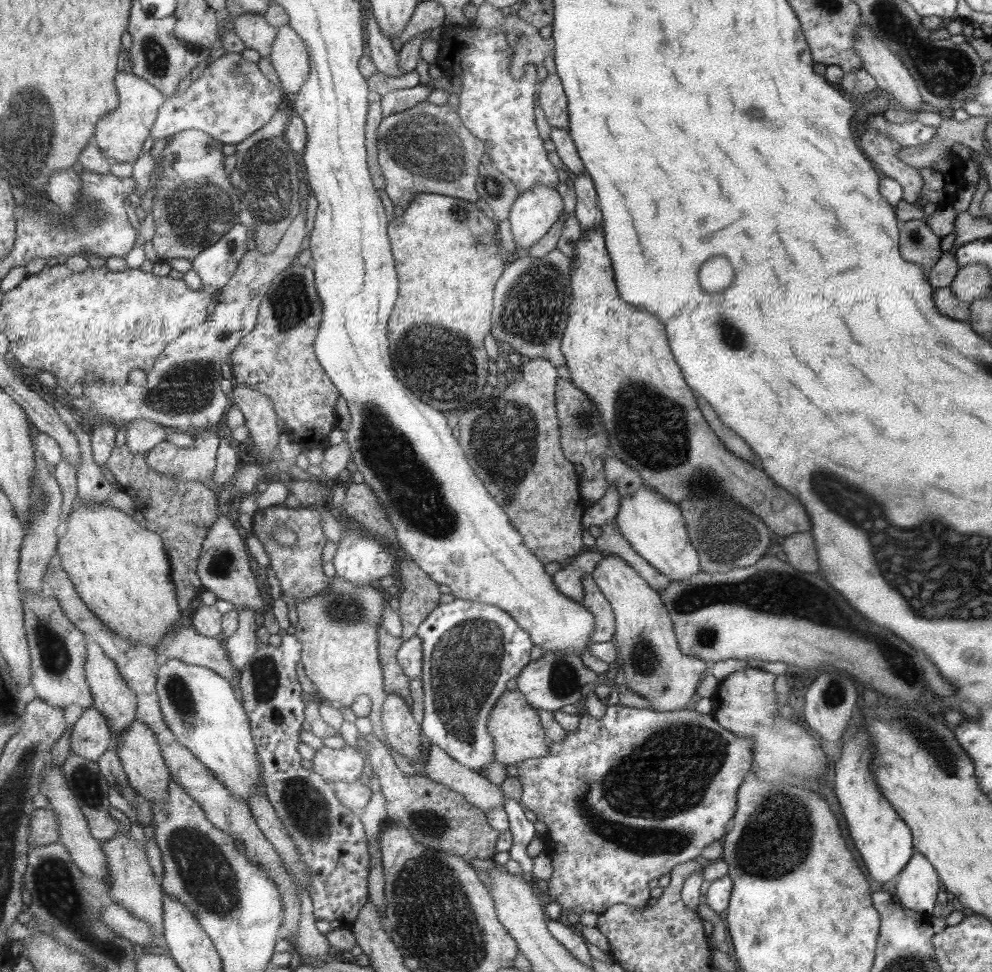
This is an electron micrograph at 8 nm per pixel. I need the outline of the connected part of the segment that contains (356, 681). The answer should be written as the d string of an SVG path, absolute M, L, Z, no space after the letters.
M333 576L331 583L321 593L297 601L295 610L297 619L293 635L301 643L300 661L316 695L322 701L335 700L343 707L351 706L360 695L372 699L372 709L368 714L372 734L386 747L396 768L406 778L415 777L417 768L389 749L383 734L384 727L381 726L381 709L387 700L377 634L383 613L383 596L372 584L355 585L344 578Z

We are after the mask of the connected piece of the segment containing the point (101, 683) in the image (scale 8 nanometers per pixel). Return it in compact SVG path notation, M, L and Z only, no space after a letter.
M99 643L88 644L87 675L89 686L92 688L93 696L96 699L94 707L109 719L113 731L113 748L118 753L118 742L122 735L128 732L129 725L136 718L136 693L121 678L121 671L117 663L105 654Z

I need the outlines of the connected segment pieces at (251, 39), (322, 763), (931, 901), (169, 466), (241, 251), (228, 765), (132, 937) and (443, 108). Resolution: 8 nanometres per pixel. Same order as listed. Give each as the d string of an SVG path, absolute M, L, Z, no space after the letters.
M243 13L233 18L236 34L244 41L245 48L253 48L261 58L269 58L277 28L270 24L264 15Z
M346 744L340 750L331 750L324 746L315 750L312 764L313 770L317 770L317 774L321 774L325 782L337 783L343 780L345 783L355 783L366 772L362 755Z
M916 853L897 876L899 905L918 913L931 913L935 908L935 896L939 892L939 880L935 868L924 855Z
M213 430L191 434L193 443L183 448L165 441L145 454L148 466L159 474L175 475L185 481L211 483L219 439Z
M241 223L232 226L219 241L209 245L209 248L202 250L197 257L191 261L192 270L200 279L201 288L209 289L212 293L221 289L235 273L240 259L247 253L246 227Z
M167 659L156 672L156 695L159 698L160 713L164 722L180 746L187 747L192 754L212 772L240 802L248 803L253 790L265 790L263 771L260 770L256 754L251 722L244 706L233 692L227 679L202 666L189 665L175 659Z
M116 902L107 905L101 913L101 918L105 920L105 924L121 934L121 938L127 938L132 944L150 944L155 946L151 939L153 939L153 934L151 934L151 926L145 924L143 920L135 918L133 914L129 914L121 904Z
M427 100L415 104L413 108L383 116L376 130L377 162L385 180L389 200L404 211L417 193L449 195L453 198L475 203L478 198L476 180L479 176L480 158L484 146L460 121L459 114L447 105L429 104Z

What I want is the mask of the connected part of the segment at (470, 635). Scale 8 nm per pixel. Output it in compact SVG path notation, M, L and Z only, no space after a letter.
M453 599L453 601L449 603L441 603L439 606L436 606L436 608L425 617L425 620L421 622L415 635L421 639L422 650L422 671L420 681L422 684L424 713L421 723L421 732L423 732L423 736L427 737L430 744L436 745L444 754L453 758L458 764L483 776L480 773L481 768L484 767L485 763L495 761L495 742L493 742L493 738L488 730L489 716L492 714L493 705L496 704L497 699L503 696L507 680L517 677L521 672L521 669L528 664L532 639L529 638L528 631L526 631L524 627L521 627L508 611L501 610L500 607L493 605L486 605L482 602L473 602L465 599Z

